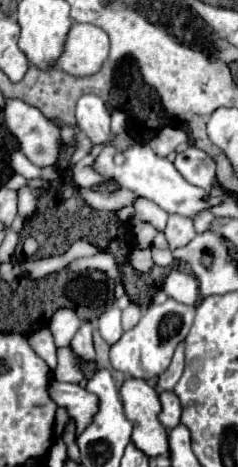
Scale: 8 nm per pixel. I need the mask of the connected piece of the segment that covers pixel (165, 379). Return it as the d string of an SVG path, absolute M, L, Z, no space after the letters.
M183 343L177 347L175 351L175 359L171 361L171 365L159 375L159 383L157 383L157 391L171 391L175 387L175 383L179 381L181 373L183 373Z

